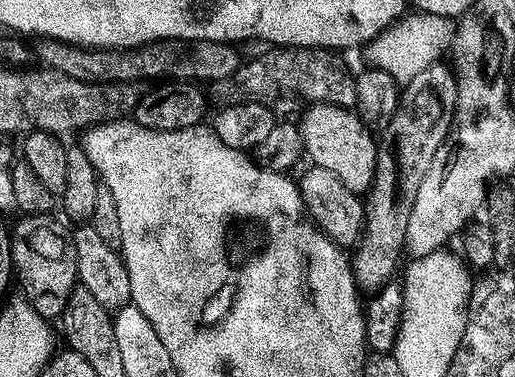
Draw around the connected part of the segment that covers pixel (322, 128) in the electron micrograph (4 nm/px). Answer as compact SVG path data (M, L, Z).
M316 102L308 105L303 114L303 119L298 119L297 127L299 136L303 141L303 148L306 157L311 157L310 161L314 165L325 168L345 184L354 194L363 196L371 188L371 179L375 176L375 155L377 153L376 139L371 139L368 127L358 114L352 112L346 106L336 106L334 102Z

